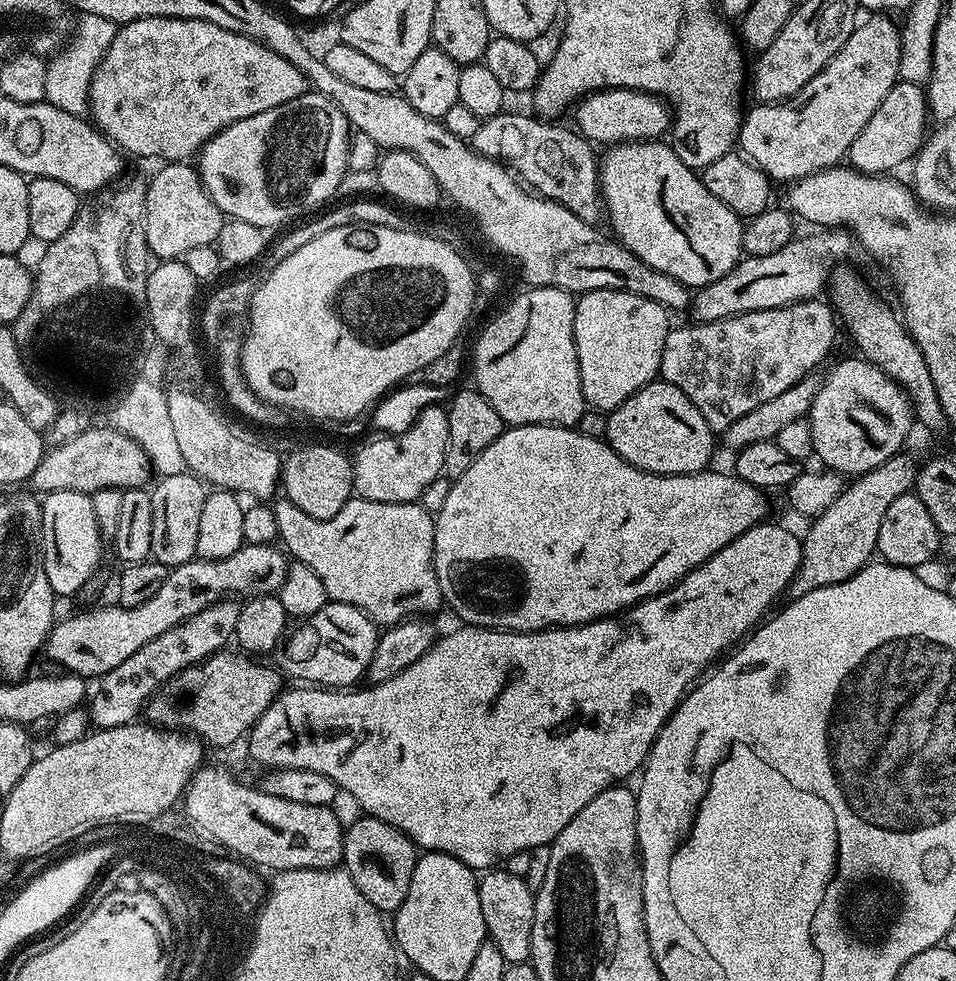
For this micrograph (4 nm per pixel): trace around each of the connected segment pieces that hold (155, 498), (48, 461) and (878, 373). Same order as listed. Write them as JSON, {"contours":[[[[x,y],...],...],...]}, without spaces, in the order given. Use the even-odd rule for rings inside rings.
{"contours":[[[[185,470],[178,474],[160,476],[156,489],[151,489],[153,522],[151,523],[151,559],[162,563],[169,570],[197,559],[198,526],[202,522],[202,506],[208,492],[205,481]]],[[[111,426],[84,428],[64,444],[49,447],[45,451],[42,462],[38,462],[38,470],[34,470],[30,488],[36,494],[47,494],[54,490],[91,494],[106,488],[144,488],[148,484],[148,475],[153,475],[153,472],[143,446],[126,434]]],[[[852,354],[849,360],[834,365],[832,373],[821,379],[820,389],[818,394],[814,394],[814,402],[806,419],[815,459],[820,459],[825,469],[839,472],[845,478],[855,478],[885,464],[905,447],[904,439],[907,438],[908,431],[914,428],[912,403],[908,401],[904,389],[882,370],[878,370],[878,366],[856,354]]]]}

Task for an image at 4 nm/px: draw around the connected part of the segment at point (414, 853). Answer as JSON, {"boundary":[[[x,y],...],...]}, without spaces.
{"boundary":[[[367,814],[359,817],[352,825],[347,825],[344,833],[343,867],[354,878],[354,886],[358,886],[366,899],[381,914],[394,914],[406,902],[406,894],[410,894],[410,878],[414,874],[414,866],[418,859],[418,849],[412,839],[402,830],[382,822]]]}

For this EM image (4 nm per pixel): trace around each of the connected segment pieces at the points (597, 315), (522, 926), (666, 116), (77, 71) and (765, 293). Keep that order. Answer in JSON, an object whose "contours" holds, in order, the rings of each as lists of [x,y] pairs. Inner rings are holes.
{"contours":[[[[603,288],[593,292],[585,292],[576,300],[574,314],[574,342],[578,354],[578,370],[582,382],[582,394],[585,405],[589,409],[610,413],[626,398],[630,398],[642,386],[651,384],[660,376],[662,350],[666,342],[666,334],[670,330],[670,313],[658,302],[650,298],[642,298],[633,292],[625,292],[619,288]]],[[[488,870],[479,877],[482,918],[488,927],[487,939],[502,950],[502,958],[510,964],[527,964],[532,955],[532,931],[534,930],[534,906],[536,897],[528,889],[529,881],[507,870]]],[[[602,88],[598,92],[590,92],[575,105],[575,112],[575,127],[580,135],[589,142],[603,146],[663,137],[663,132],[669,131],[673,118],[669,105],[661,97],[633,88]]],[[[79,13],[74,24],[74,35],[68,43],[47,61],[46,94],[47,103],[58,106],[75,116],[84,116],[88,112],[88,91],[94,70],[100,59],[106,54],[110,42],[116,37],[118,26],[110,18],[98,18],[98,14]]],[[[844,230],[813,232],[816,232],[813,236],[804,236],[801,240],[800,237],[793,238],[787,246],[778,250],[778,254],[745,255],[732,267],[730,274],[722,274],[722,278],[695,293],[690,305],[691,319],[698,324],[709,324],[731,316],[741,316],[744,312],[781,308],[787,304],[797,304],[800,300],[819,297],[824,283],[825,288],[829,283],[828,275],[832,267],[834,272],[841,263],[839,260],[854,248],[854,240]]]]}

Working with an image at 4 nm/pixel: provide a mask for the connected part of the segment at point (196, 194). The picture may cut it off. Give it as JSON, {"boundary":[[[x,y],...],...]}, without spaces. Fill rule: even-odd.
{"boundary":[[[168,162],[157,168],[160,169],[153,174],[152,180],[150,176],[146,190],[146,242],[149,253],[157,261],[179,260],[194,247],[215,245],[226,217],[220,211],[219,206],[212,201],[207,190],[204,189],[199,171],[188,162]]]}

